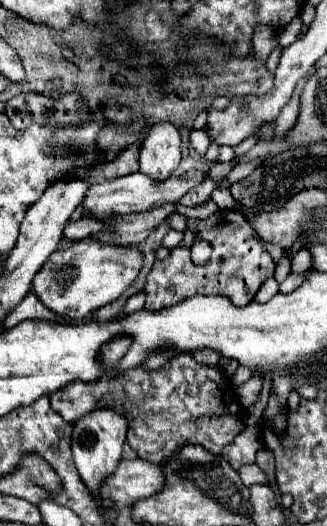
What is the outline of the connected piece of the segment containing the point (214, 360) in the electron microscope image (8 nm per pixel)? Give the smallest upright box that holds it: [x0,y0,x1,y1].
[191,347,221,367]

